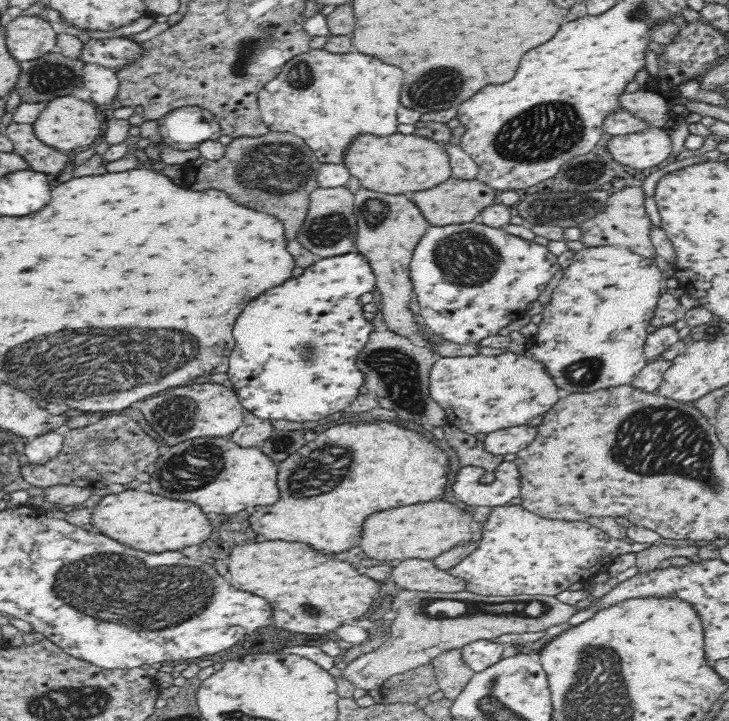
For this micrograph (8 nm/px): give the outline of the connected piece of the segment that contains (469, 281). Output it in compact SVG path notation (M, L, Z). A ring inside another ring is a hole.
M473 221L452 226L430 225L414 250L410 279L420 305L418 316L430 332L470 348L488 337L498 335L512 320L521 318L525 314L524 308L536 300L550 278L560 269L557 257L545 246L510 235L502 227L492 228Z

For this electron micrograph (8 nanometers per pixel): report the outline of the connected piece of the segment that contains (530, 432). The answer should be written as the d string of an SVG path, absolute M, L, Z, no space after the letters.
M529 424L496 430L484 438L484 449L490 454L512 458L527 448L536 434L537 428Z

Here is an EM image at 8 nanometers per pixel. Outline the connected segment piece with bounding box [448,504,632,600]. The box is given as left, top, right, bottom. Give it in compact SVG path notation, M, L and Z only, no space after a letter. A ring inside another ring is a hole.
M508 504L491 507L478 548L448 572L462 578L468 592L485 597L517 600L529 595L555 597L572 584L591 582L600 565L628 552L632 552L631 544L610 537L591 523L548 520L520 505Z

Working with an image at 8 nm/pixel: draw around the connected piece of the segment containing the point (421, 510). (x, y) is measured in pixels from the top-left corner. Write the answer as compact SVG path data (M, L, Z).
M442 500L390 508L384 512L373 512L363 524L362 550L370 558L386 563L394 564L408 559L431 560L458 544L472 540L470 513L468 510L460 509L457 505L442 502Z

